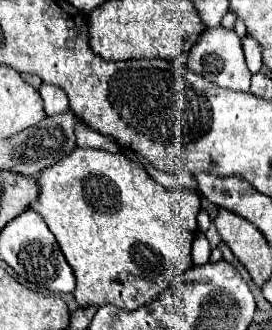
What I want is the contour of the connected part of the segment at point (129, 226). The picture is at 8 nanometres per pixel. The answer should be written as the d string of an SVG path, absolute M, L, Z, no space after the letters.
M75 147L71 155L43 169L37 177L37 185L39 197L29 207L45 219L67 263L71 265L77 279L73 297L79 307L101 307L111 303L125 311L137 309L143 303L161 297L163 289L167 289L167 285L177 275L193 267L191 243L197 237L197 191L169 191L153 181L137 163L129 161L123 153L81 147Z

